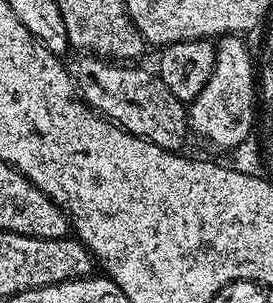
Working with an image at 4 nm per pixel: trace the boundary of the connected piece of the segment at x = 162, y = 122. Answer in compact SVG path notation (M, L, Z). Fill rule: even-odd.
M82 55L72 65L72 80L80 94L95 113L113 121L124 131L145 141L156 143L162 149L181 150L188 134L188 109L158 77L157 72L137 69L134 63L115 63L93 55Z

